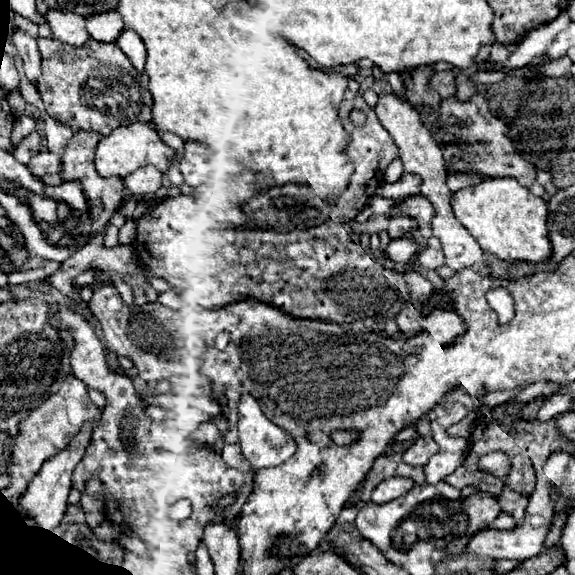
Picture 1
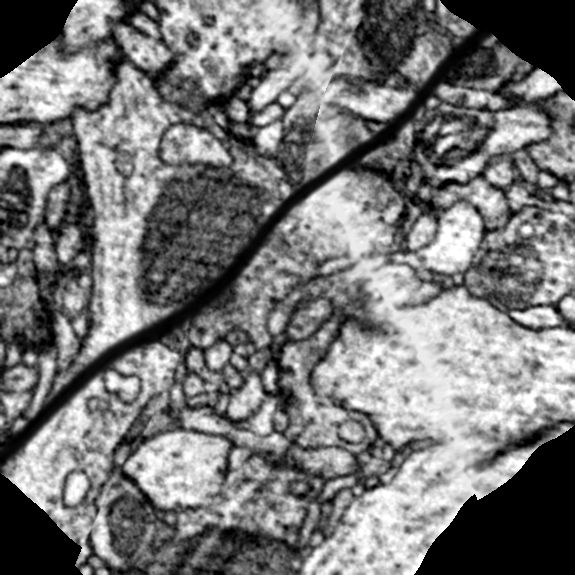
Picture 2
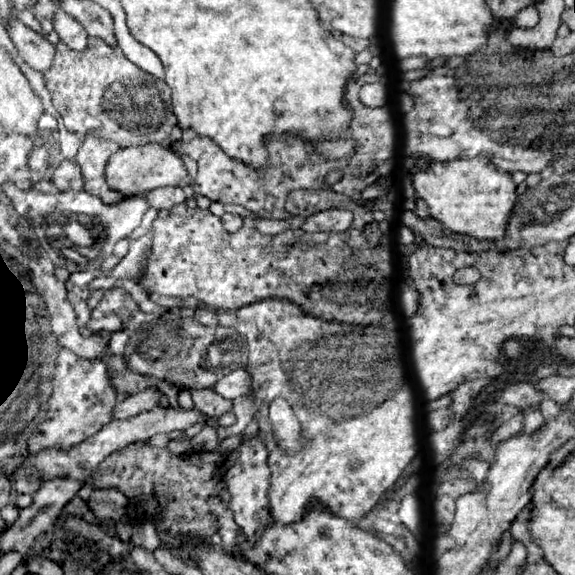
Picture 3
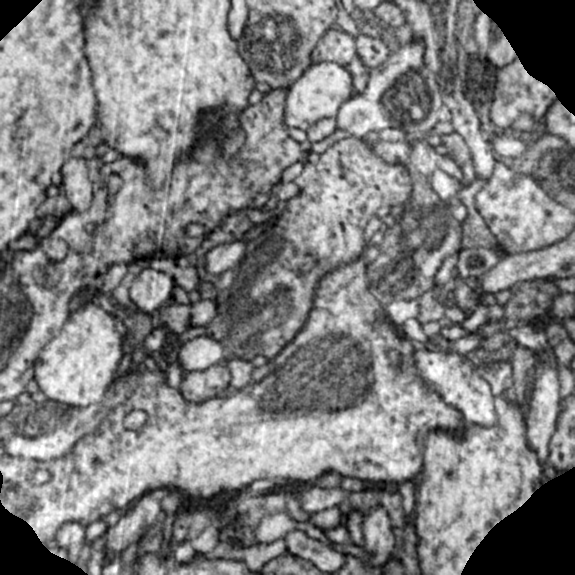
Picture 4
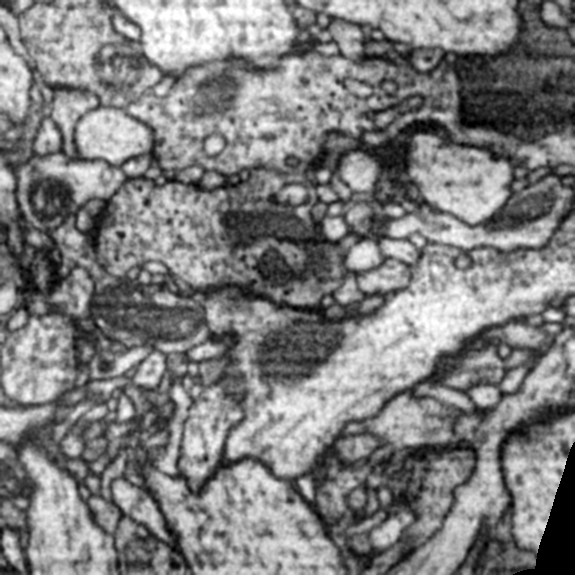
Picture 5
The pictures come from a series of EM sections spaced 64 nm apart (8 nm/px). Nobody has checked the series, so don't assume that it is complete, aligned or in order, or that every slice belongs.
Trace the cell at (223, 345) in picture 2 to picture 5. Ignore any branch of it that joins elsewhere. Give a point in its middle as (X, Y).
(334, 228)

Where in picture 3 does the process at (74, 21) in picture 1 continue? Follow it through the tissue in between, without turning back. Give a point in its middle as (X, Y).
(75, 38)

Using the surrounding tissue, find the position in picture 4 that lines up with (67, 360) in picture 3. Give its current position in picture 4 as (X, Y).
(502, 180)

